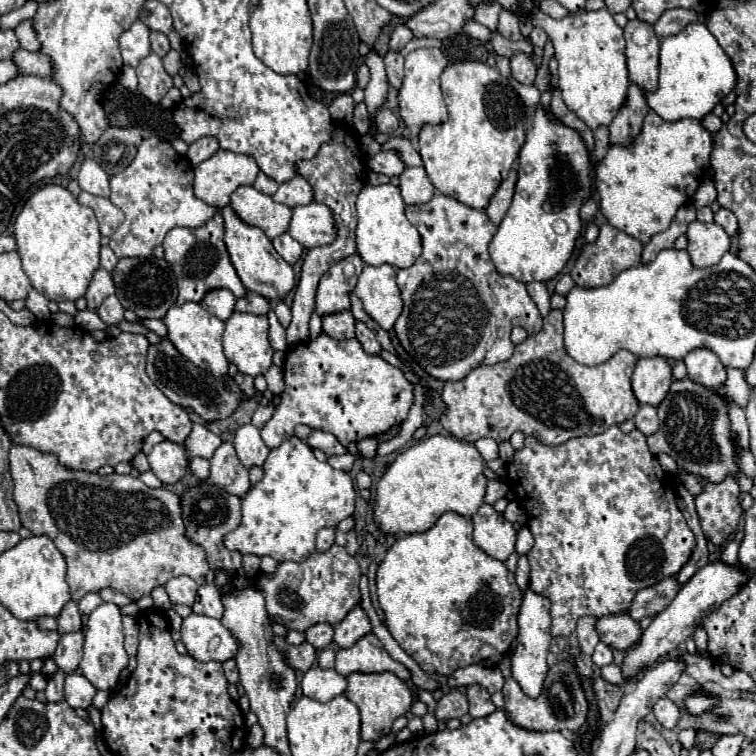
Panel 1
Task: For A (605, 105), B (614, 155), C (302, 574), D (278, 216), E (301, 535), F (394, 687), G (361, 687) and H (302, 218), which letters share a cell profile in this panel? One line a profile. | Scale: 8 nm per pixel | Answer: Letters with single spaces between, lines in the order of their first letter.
A
B
C
D
E
F G
H

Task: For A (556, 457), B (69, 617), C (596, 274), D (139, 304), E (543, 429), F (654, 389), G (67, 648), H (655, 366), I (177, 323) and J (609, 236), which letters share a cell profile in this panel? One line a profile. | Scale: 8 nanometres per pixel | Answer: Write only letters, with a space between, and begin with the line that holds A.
A
B
C J
D
E
F H
G
I

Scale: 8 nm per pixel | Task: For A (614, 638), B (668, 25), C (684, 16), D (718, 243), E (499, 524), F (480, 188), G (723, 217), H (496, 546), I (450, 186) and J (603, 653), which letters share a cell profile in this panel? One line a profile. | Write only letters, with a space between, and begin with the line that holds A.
A
B C
D
E H
F I
G
J

